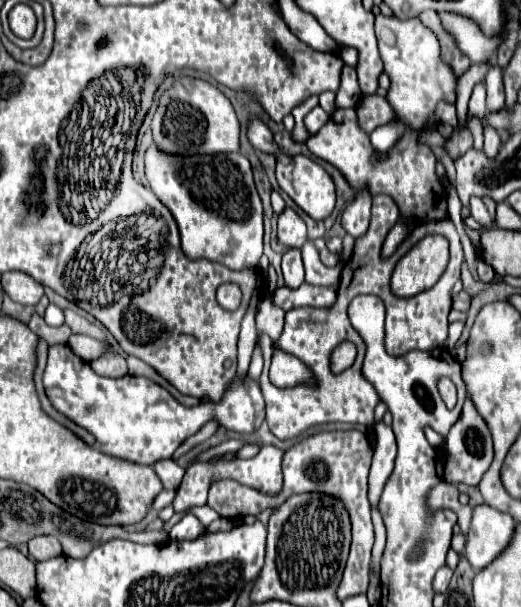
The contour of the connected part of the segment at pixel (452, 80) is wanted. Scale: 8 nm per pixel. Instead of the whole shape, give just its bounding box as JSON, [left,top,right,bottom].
[371,16,457,150]

